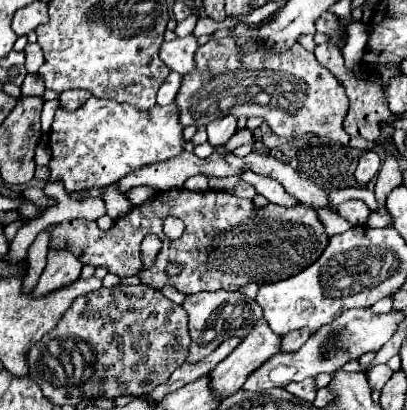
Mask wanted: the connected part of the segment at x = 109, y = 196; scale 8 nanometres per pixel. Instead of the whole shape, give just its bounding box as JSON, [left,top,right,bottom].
[102,184,133,220]

